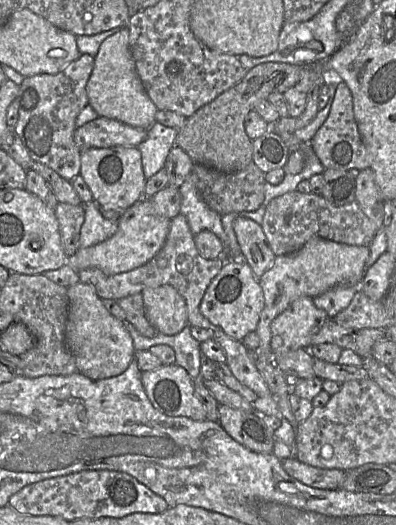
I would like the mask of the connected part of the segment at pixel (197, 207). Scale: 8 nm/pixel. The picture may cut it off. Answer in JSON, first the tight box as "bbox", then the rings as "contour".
{"bbox":[180,173,233,263],"contour":[[[191,173],[181,185],[180,194],[180,213],[187,218],[192,234],[195,236],[204,230],[214,233],[223,244],[223,251],[218,258],[224,263],[233,262],[229,256],[229,239],[223,228],[221,216],[201,199]]]}

